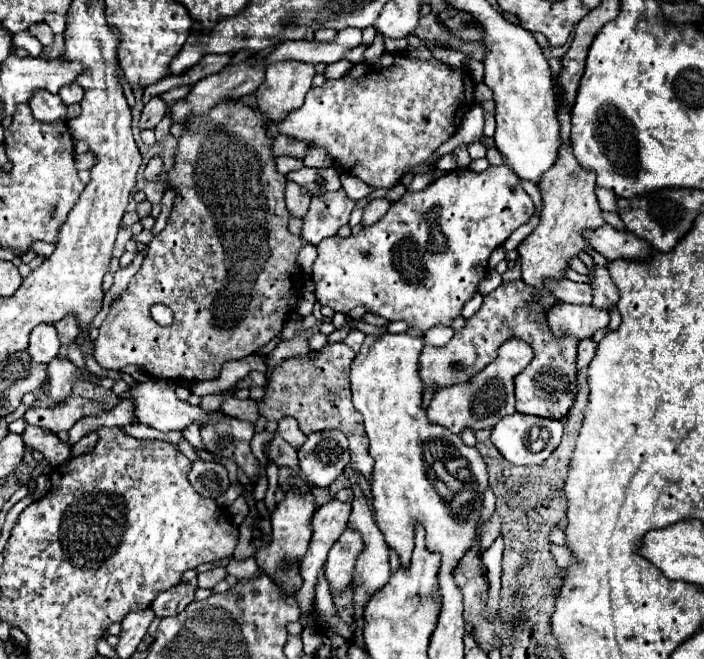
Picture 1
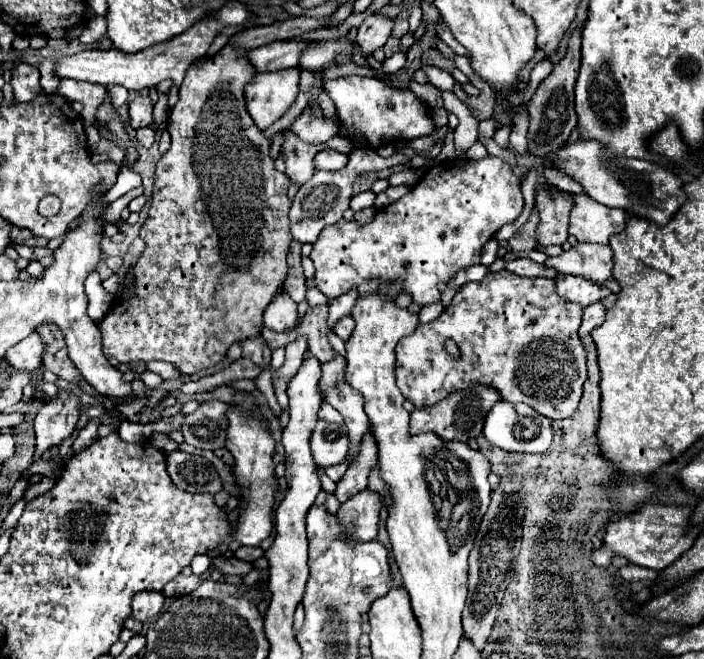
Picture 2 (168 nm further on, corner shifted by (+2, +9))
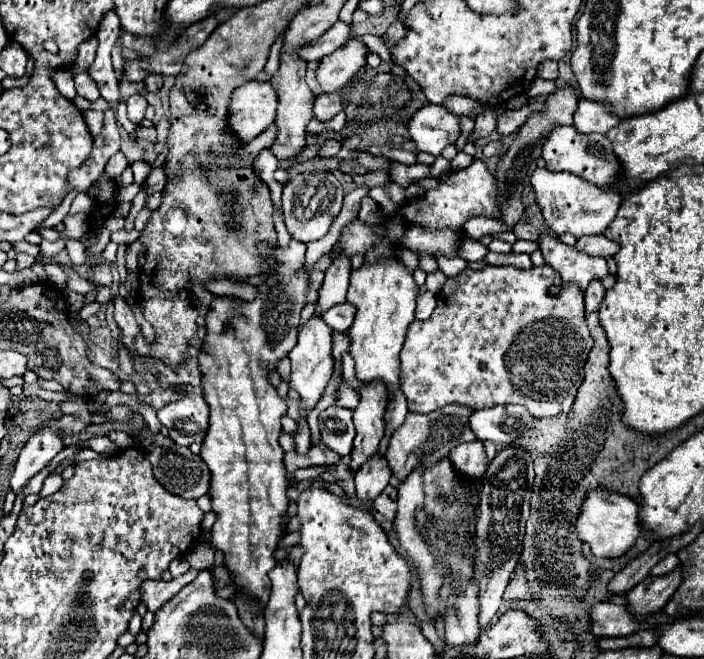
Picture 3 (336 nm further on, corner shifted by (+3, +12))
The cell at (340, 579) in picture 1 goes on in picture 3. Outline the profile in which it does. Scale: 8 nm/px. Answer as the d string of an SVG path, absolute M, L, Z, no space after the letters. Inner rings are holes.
M375 452L355 474L355 494L359 500L375 500L389 484L391 470L387 460Z

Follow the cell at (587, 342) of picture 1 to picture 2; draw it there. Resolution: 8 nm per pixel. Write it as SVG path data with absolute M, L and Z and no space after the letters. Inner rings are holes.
M594 303L590 307L584 309L584 317L582 317L582 325L580 325L580 337L586 337L592 333L594 327L604 323L604 305L602 303Z

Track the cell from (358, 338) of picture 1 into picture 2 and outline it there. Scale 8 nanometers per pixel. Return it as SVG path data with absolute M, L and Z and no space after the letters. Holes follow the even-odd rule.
M352 317L340 319L340 321L334 325L334 331L336 331L338 337L342 337L344 341L348 341L350 335L352 335L352 331L354 331L354 319L352 319Z

